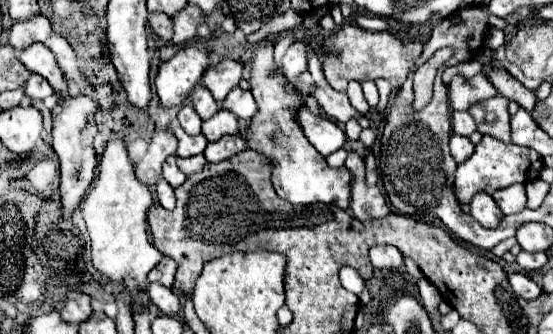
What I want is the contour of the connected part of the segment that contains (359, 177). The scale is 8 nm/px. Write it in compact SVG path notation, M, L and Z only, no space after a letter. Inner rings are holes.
M348 152L344 166L354 176L352 200L350 200L352 216L364 222L364 220L370 220L370 218L382 218L382 216L390 214L388 202L386 202L384 194L380 192L380 188L366 184L366 170L364 170L362 158L356 152Z

